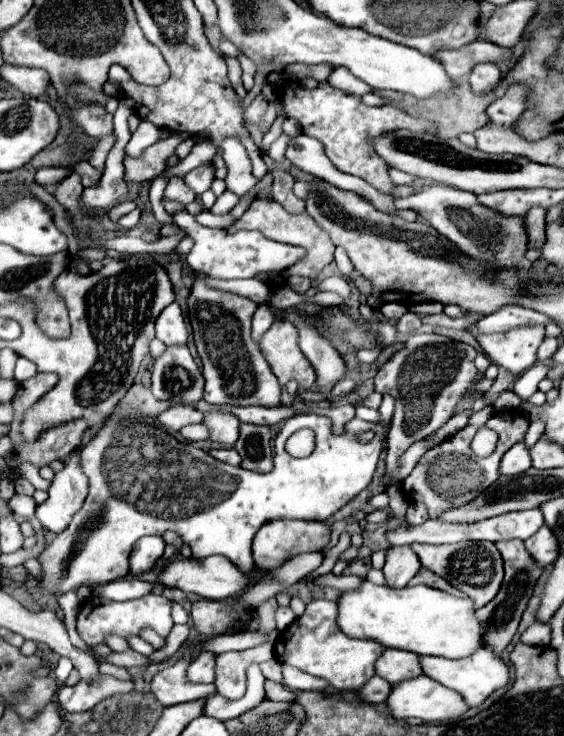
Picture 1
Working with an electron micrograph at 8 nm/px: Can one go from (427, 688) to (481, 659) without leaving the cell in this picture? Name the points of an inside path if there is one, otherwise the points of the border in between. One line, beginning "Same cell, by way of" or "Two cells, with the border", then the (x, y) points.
Two cells, with the border (423, 673), (432, 678), (432, 680), (443, 684), (446, 688), (459, 692), (469, 707)

